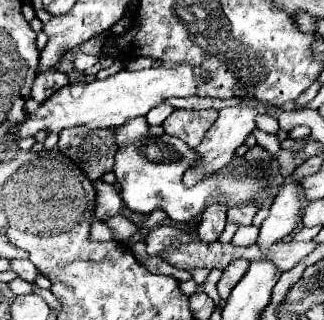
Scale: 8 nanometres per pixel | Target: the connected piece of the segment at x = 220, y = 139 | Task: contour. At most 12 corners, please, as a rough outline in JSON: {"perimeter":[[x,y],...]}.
{"perimeter":[[267,103],[219,111],[205,133],[201,165],[189,169],[185,185],[197,185],[205,173],[229,165],[235,149],[255,129],[255,117]]}

